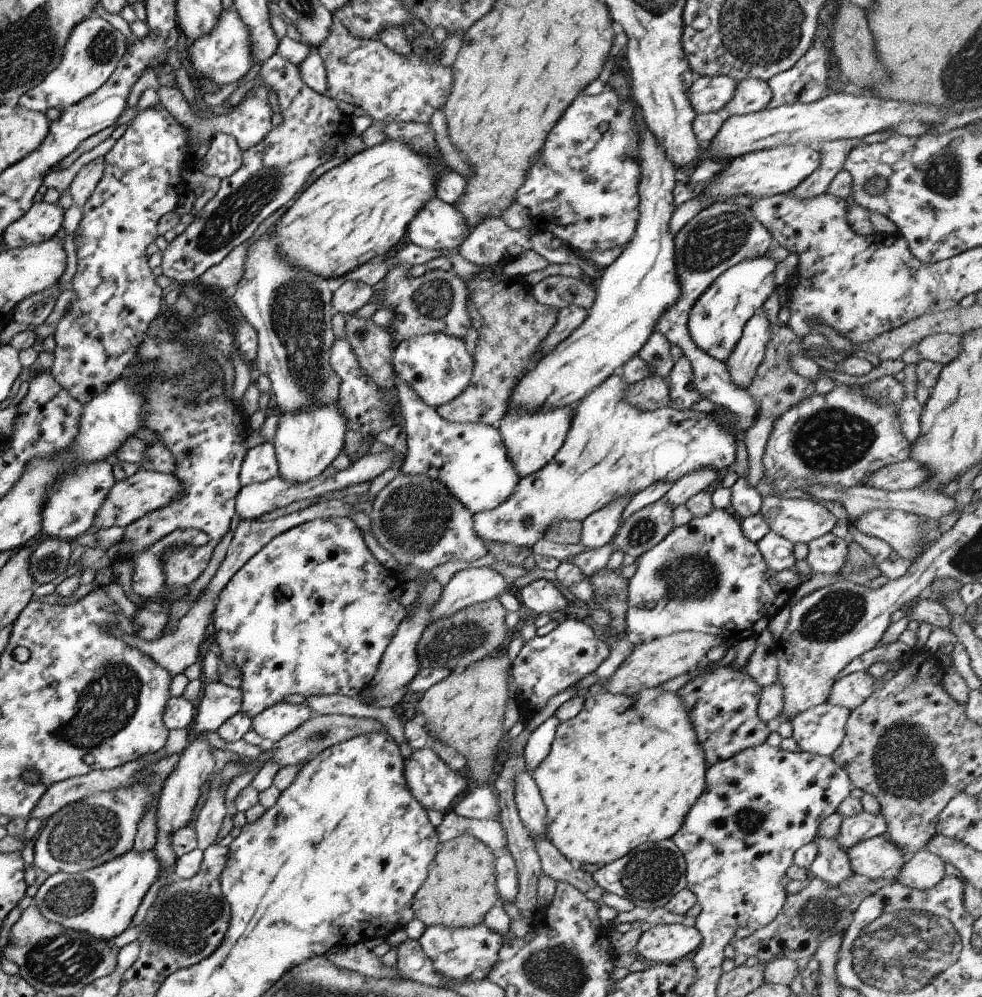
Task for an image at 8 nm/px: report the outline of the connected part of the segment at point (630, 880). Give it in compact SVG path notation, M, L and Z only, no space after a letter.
M672 839L642 843L626 856L593 869L593 880L609 893L626 898L635 906L648 910L662 908L678 892L687 888L686 863L680 849Z

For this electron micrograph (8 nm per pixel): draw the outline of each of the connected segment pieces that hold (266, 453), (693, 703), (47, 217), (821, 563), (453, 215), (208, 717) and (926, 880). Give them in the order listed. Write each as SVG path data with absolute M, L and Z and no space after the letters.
M265 442L248 449L241 464L239 479L241 485L261 483L278 477L278 461L272 443Z
M730 663L692 678L676 691L686 712L689 712L688 718L694 726L696 738L704 748L708 768L736 756L742 750L766 743L771 732L767 723L758 716L761 690L750 674L732 668Z
M44 201L34 203L22 218L16 220L4 231L3 242L8 249L26 248L50 240L64 220L65 210L58 204Z
M828 532L820 538L810 541L808 547L806 562L809 562L810 568L814 572L842 574L849 550L844 539Z
M436 195L412 218L407 235L410 242L428 250L456 250L471 230L464 216Z
M221 681L205 683L202 696L196 704L197 710L192 731L214 732L228 718L236 716L242 704L240 687L229 687Z
M924 848L905 861L895 878L908 888L930 890L945 877L944 874L946 874L945 862Z

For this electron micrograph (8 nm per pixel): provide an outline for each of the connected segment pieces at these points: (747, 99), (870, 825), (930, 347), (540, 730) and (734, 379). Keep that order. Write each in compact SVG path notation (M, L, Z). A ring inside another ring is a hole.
M745 78L736 84L734 98L721 109L722 116L754 114L766 109L772 100L772 89L767 82L756 78Z
M862 811L851 817L844 817L840 832L836 836L836 842L840 848L847 851L850 846L884 834L887 830L888 824L886 824L884 814L881 811L878 814Z
M952 333L934 334L934 336L923 338L922 342L919 342L914 348L920 354L921 359L946 366L958 356L962 348L962 337Z
M554 715L538 726L530 735L523 754L526 758L527 772L531 772L542 762L551 749L555 737L556 728L560 720Z
M760 309L746 322L742 338L725 362L730 382L744 392L752 384L756 369L764 358L766 344L770 340L771 323L768 314Z

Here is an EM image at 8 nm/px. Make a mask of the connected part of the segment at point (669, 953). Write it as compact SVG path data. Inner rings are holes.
M670 923L643 932L635 951L647 963L674 963L691 956L701 942L702 935L693 923Z

